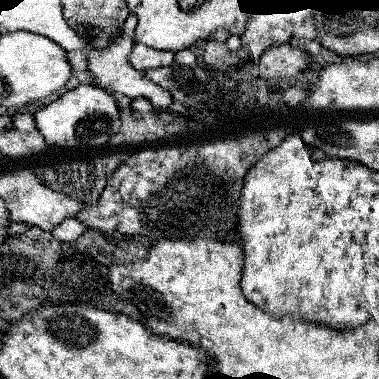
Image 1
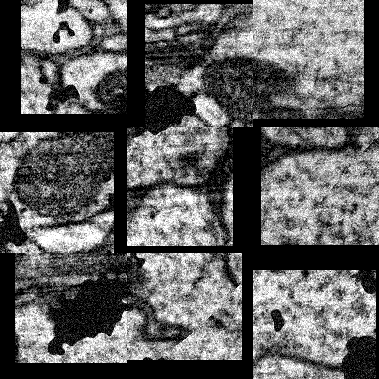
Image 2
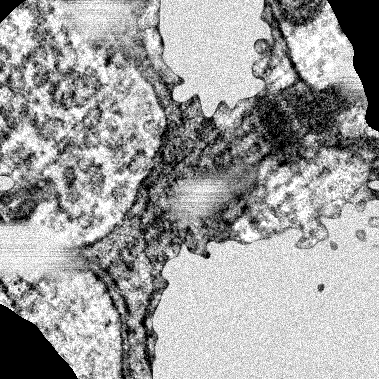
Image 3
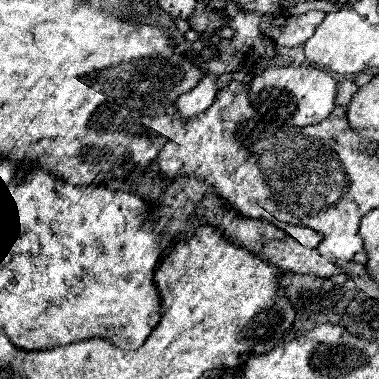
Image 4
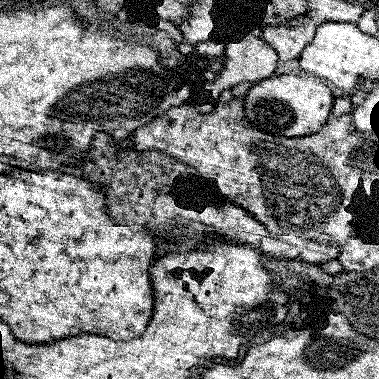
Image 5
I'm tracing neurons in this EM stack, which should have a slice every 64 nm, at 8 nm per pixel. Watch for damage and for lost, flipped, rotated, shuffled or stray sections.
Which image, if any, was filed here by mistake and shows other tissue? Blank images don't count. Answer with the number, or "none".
3

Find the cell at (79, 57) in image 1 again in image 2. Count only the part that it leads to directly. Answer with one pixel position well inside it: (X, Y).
(96, 11)

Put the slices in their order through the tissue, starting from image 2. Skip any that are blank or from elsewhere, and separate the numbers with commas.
2, 4, 5, 1

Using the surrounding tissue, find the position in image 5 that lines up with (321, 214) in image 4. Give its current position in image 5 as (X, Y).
(320, 224)

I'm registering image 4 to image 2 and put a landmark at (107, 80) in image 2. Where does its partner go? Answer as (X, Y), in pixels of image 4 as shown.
(292, 96)

